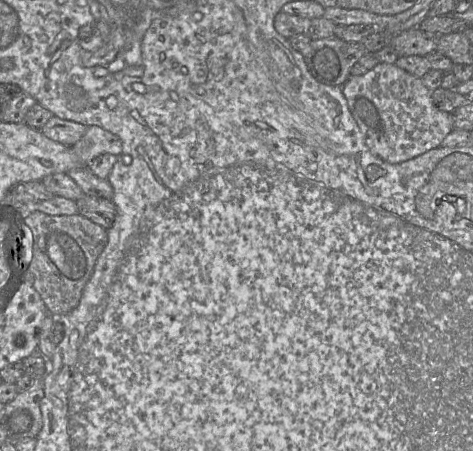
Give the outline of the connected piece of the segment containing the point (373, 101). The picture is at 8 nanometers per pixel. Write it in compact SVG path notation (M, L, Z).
M378 63L362 75L350 75L342 86L342 92L365 144L374 155L389 163L402 163L441 146L444 138L454 129L452 113L441 111L434 106L432 91L425 87L422 79L399 68L395 63Z

